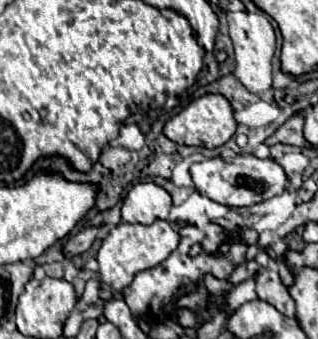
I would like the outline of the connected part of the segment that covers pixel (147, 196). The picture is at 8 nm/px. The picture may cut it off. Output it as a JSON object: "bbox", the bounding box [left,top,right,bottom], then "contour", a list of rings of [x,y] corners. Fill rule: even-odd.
{"bbox":[122,183,172,225],"contour":[[[138,183],[134,185],[122,201],[122,221],[152,225],[156,219],[168,219],[172,199],[168,191],[156,183]]]}

